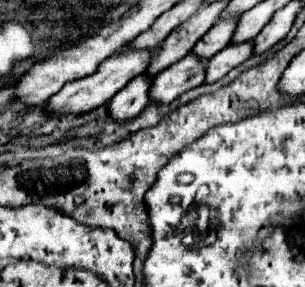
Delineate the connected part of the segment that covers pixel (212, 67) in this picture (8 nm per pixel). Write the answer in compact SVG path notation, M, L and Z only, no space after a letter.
M242 42L242 44L228 44L224 50L220 50L216 56L212 56L206 64L206 82L216 82L222 76L226 76L232 68L242 64L254 54L254 42Z

